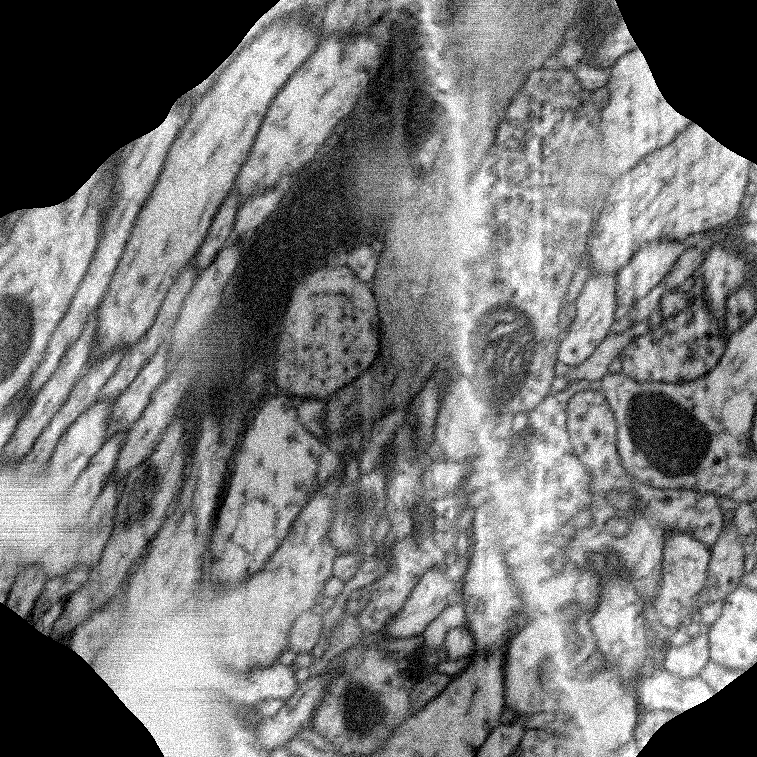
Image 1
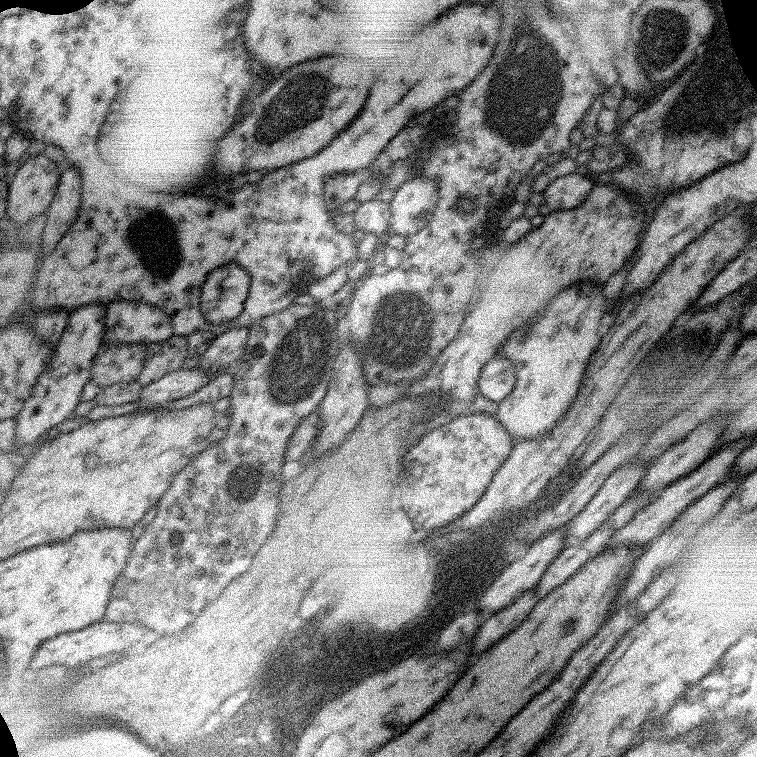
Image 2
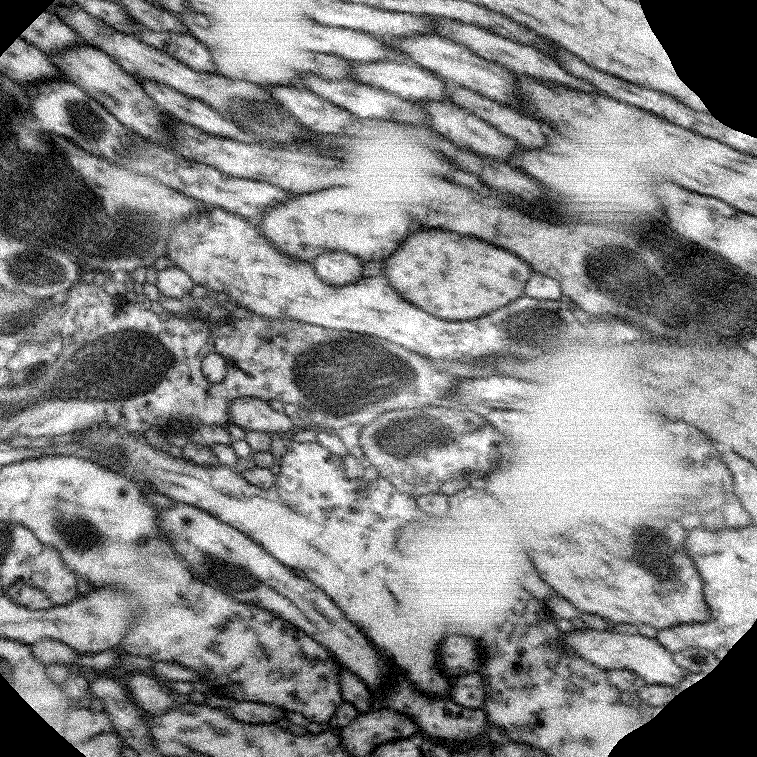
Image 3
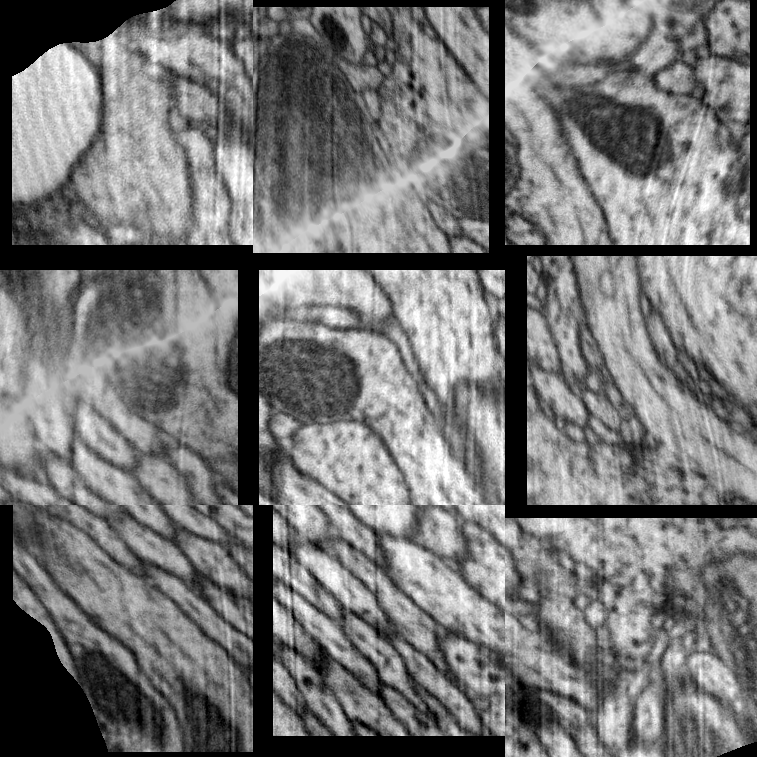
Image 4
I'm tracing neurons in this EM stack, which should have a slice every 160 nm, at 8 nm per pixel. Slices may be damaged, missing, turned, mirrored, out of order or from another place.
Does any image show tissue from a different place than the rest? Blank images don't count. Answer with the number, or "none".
none

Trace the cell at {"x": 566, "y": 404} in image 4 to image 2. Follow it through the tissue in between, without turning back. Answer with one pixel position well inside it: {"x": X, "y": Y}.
{"x": 412, "y": 208}

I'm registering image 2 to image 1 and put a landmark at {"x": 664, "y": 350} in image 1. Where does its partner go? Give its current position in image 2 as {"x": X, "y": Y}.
{"x": 136, "y": 337}

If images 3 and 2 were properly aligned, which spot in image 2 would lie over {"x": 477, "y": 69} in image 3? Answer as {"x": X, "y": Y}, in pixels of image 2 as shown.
{"x": 607, "y": 563}

